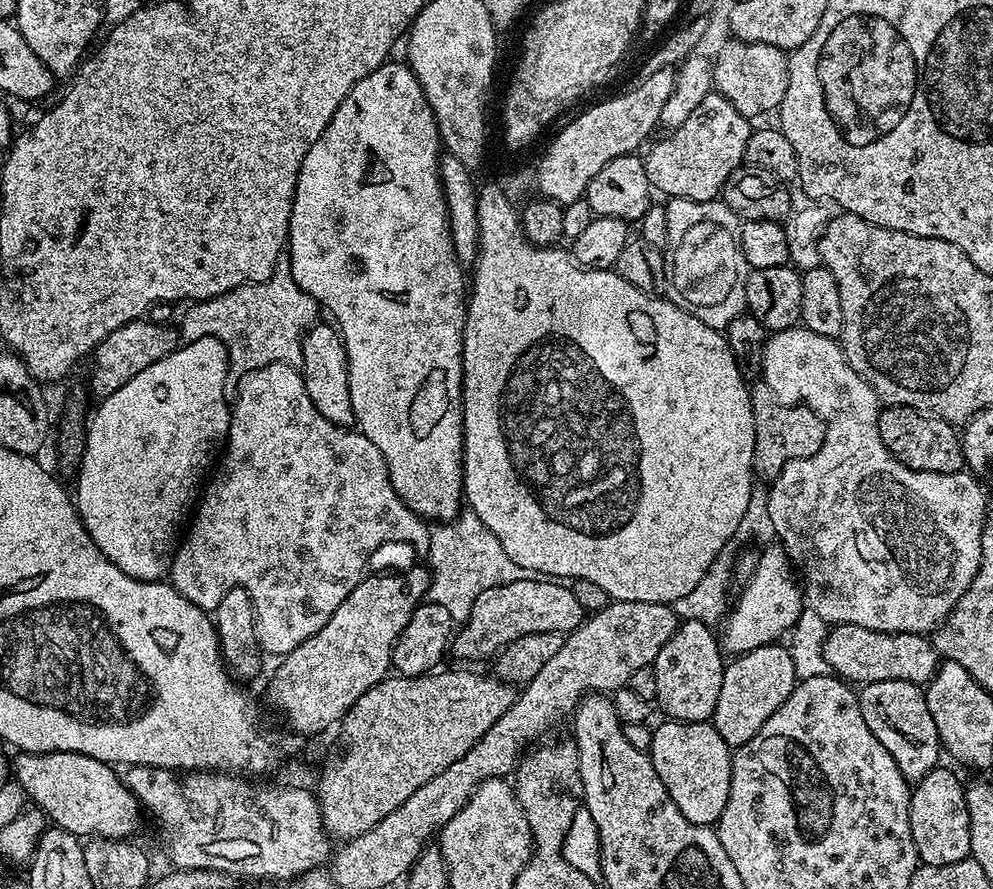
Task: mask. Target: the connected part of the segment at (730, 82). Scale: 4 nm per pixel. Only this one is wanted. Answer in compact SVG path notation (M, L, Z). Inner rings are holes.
M730 38L722 50L712 61L712 83L715 91L721 92L742 115L749 118L757 118L763 112L775 113L779 109L782 98L786 94L786 82L788 81L788 56L785 49L778 46L766 46L762 42L742 42Z

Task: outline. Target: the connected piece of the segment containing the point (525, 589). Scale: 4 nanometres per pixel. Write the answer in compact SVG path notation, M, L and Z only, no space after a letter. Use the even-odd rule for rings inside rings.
M539 579L506 582L502 586L490 586L490 590L482 590L478 598L474 598L474 606L470 606L470 614L459 625L458 631L450 641L451 655L460 660L484 660L495 657L509 642L522 638L526 634L538 634L547 631L567 634L579 628L586 619L584 607L574 598L571 587L564 582L544 582Z

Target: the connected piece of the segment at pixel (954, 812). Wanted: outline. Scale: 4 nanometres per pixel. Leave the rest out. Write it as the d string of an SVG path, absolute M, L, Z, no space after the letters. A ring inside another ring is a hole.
M937 766L915 783L911 789L910 834L914 834L914 846L920 864L950 866L971 857L970 814L964 797L965 785L945 766Z

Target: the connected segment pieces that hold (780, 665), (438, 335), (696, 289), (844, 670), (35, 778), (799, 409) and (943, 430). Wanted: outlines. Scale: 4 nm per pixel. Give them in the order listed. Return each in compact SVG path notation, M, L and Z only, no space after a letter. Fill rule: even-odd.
M780 642L739 653L733 660L736 661L733 664L731 661L725 667L718 706L710 722L718 734L722 734L729 748L735 750L750 742L750 738L762 730L766 718L770 718L770 714L774 714L774 710L778 710L778 706L790 698L798 679L789 649Z
M389 62L378 70L366 74L342 98L342 106L334 110L334 118L322 130L318 142L310 146L306 158L300 164L296 193L290 214L286 255L292 277L297 286L316 299L317 305L328 307L335 327L344 337L344 349L348 355L348 381L350 402L356 415L355 427L370 438L382 452L388 467L388 477L407 508L423 516L428 522L454 520L462 510L464 491L464 318L466 315L466 280L462 276L461 263L452 250L448 233L448 211L444 208L444 192L440 189L440 157L442 145L440 131L432 111L424 98L424 91L416 81L407 63Z
M669 199L666 204L668 247L666 272L672 276L679 303L687 307L694 318L717 330L727 329L728 324L745 315L746 294L744 277L746 265L740 249L739 216L727 204L715 200Z
M837 624L829 631L825 638L824 654L829 669L856 686L891 680L924 686L942 663L940 653L927 635L919 632L879 632L853 624Z
M25 752L14 760L14 780L32 799L31 803L44 813L55 827L65 828L81 838L103 838L106 840L123 840L131 837L132 831L140 824L142 809L135 794L124 785L121 773L111 764L104 764L98 758L90 758L77 752L46 752L37 754Z
M756 383L750 388L756 431L752 470L759 479L761 476L765 482L771 482L778 478L778 474L782 474L782 470L790 462L818 454L818 450L824 444L828 425L814 410L805 408L803 404L783 404L772 393L768 384Z
M888 406L881 411L878 418L878 430L890 454L915 472L950 474L965 467L962 436L957 429L955 432L952 428L955 427L949 421L941 420L940 417L927 412L920 412L917 408Z

